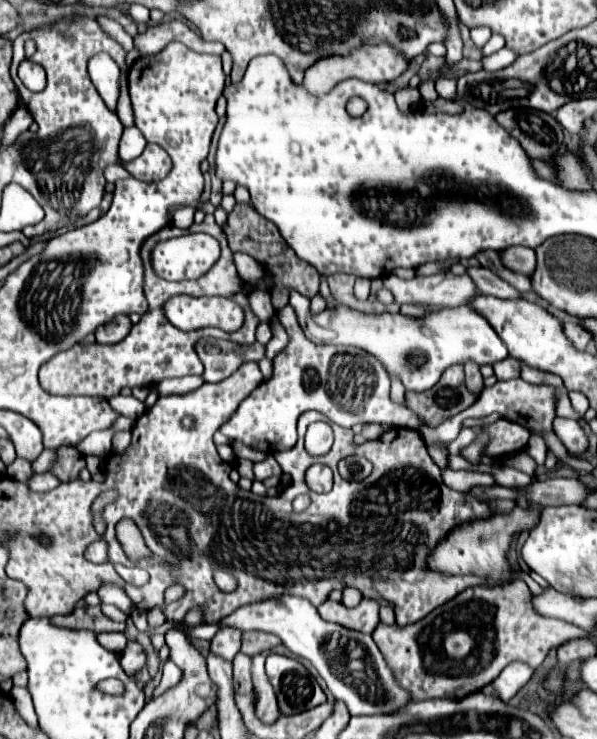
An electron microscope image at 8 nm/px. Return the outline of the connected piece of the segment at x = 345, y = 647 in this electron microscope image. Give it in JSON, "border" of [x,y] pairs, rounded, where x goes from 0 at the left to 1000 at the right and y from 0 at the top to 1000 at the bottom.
{"border":[[[474,804],[427,817],[410,817],[370,839],[370,850],[377,847],[390,847],[407,855],[441,853],[467,861],[491,885],[514,890],[531,904],[538,917],[548,923],[551,936],[564,947],[575,947],[591,969],[652,966],[685,953],[685,939],[662,923],[625,863],[618,858],[601,858],[578,847],[544,842],[531,831],[528,820],[504,806]]]}

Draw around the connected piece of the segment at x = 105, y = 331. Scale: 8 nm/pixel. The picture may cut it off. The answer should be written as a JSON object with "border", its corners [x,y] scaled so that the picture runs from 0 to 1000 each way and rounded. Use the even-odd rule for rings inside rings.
{"border":[[[196,425],[186,436],[179,436],[179,441],[166,441],[166,447],[159,447],[159,457],[169,465],[193,465],[203,463],[219,447],[219,433],[213,425]]]}

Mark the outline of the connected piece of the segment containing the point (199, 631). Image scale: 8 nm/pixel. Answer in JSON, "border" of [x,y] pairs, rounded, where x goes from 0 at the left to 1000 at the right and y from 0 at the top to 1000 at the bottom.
{"border":[[[357,842],[357,844],[347,844],[347,847],[330,847],[323,853],[323,858],[317,858],[317,863],[340,863],[340,866],[353,866],[367,853],[367,842]]]}

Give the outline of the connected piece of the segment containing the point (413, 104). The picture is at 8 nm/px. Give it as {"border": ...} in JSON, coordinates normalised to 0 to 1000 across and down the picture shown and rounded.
{"border":[[[668,119],[662,124],[662,135],[665,135],[668,149],[675,149],[678,154],[702,146],[702,141],[705,141],[705,130],[702,130],[698,119]]]}

